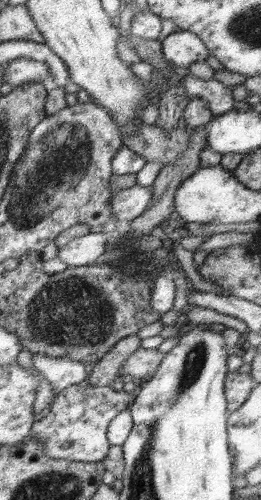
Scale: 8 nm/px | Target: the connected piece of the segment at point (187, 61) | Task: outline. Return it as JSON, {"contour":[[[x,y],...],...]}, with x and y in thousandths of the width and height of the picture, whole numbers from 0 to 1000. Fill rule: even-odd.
{"contour":[[[636,60],[621,82],[632,118],[693,144],[713,142],[747,124],[789,122],[805,110],[789,88],[724,62]]]}

